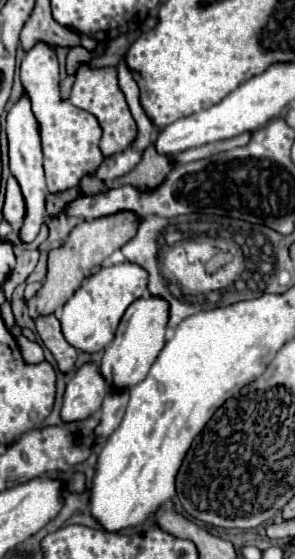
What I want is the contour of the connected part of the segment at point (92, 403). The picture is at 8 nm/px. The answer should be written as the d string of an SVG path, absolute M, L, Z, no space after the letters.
M84 364L74 374L74 378L66 384L64 404L60 410L62 422L70 424L70 422L80 422L94 416L102 406L106 390L108 386L98 366Z

